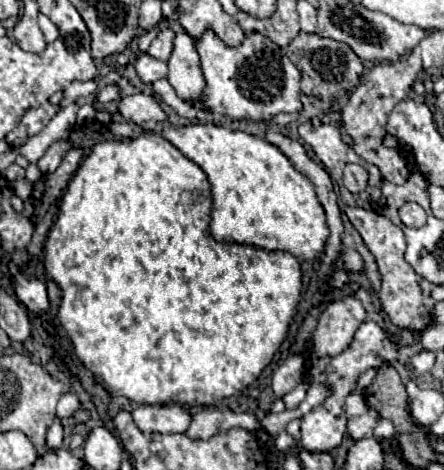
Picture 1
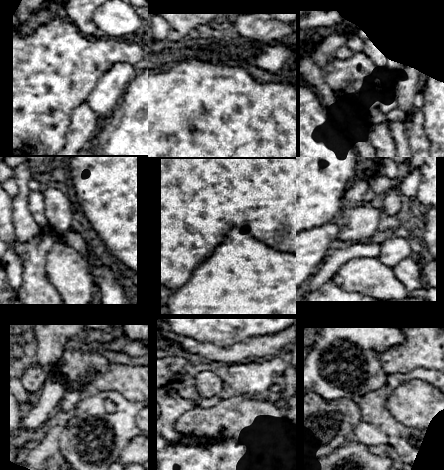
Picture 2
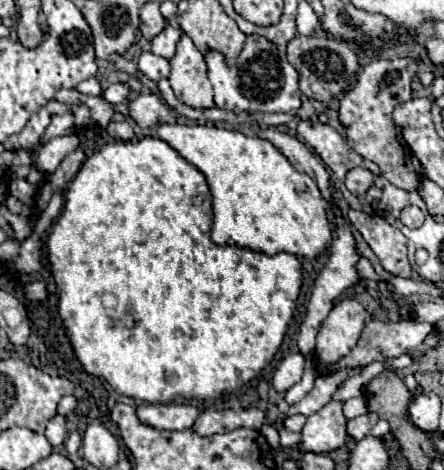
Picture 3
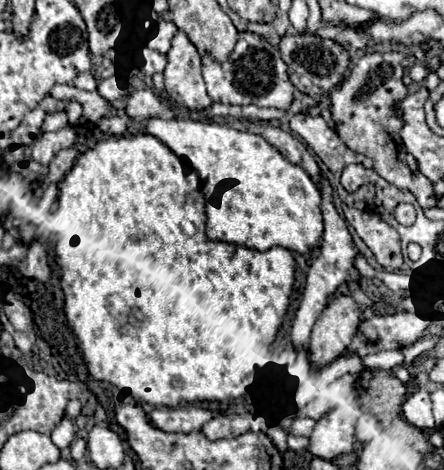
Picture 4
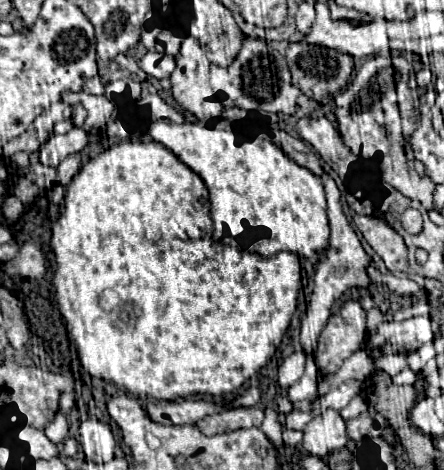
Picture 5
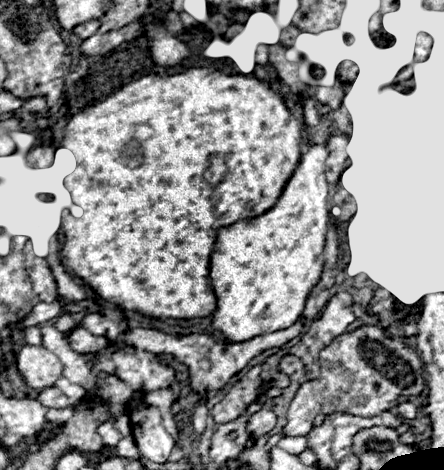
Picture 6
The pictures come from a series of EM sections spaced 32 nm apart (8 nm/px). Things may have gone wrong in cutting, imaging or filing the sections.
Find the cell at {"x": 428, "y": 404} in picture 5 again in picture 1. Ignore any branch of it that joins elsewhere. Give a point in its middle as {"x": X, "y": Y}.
{"x": 427, "y": 405}

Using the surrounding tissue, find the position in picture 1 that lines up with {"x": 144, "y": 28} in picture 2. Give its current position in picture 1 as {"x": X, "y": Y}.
{"x": 95, "y": 420}

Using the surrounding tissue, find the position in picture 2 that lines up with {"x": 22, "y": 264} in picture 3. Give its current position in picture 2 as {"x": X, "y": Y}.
{"x": 306, "y": 60}

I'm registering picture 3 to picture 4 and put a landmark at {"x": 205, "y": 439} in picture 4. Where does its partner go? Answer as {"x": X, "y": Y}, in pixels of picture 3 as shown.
{"x": 198, "y": 434}

